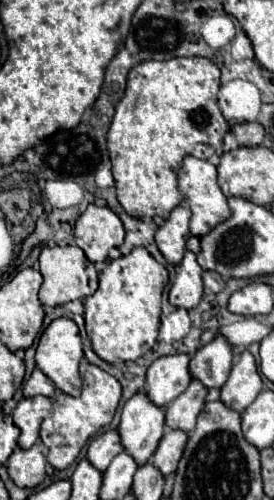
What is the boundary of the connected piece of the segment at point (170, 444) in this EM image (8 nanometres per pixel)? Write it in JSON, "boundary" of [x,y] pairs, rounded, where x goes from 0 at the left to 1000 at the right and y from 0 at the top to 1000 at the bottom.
{"boundary":[[[613,860],[591,872],[591,880],[584,880],[584,888],[577,888],[577,896],[569,896],[562,912],[555,912],[555,928],[599,952],[635,944],[635,936],[650,932],[650,924],[664,916],[679,884],[686,884],[686,868],[679,864],[664,864],[664,860]]]}

